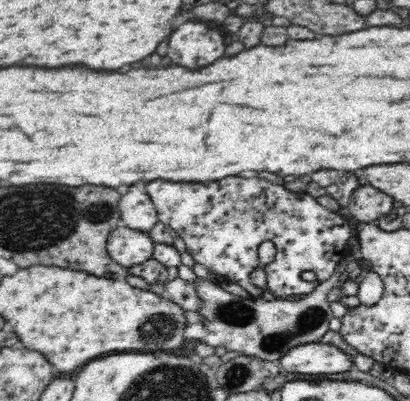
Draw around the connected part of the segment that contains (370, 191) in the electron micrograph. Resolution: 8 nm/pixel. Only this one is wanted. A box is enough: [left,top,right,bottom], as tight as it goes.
[347,186,393,223]

